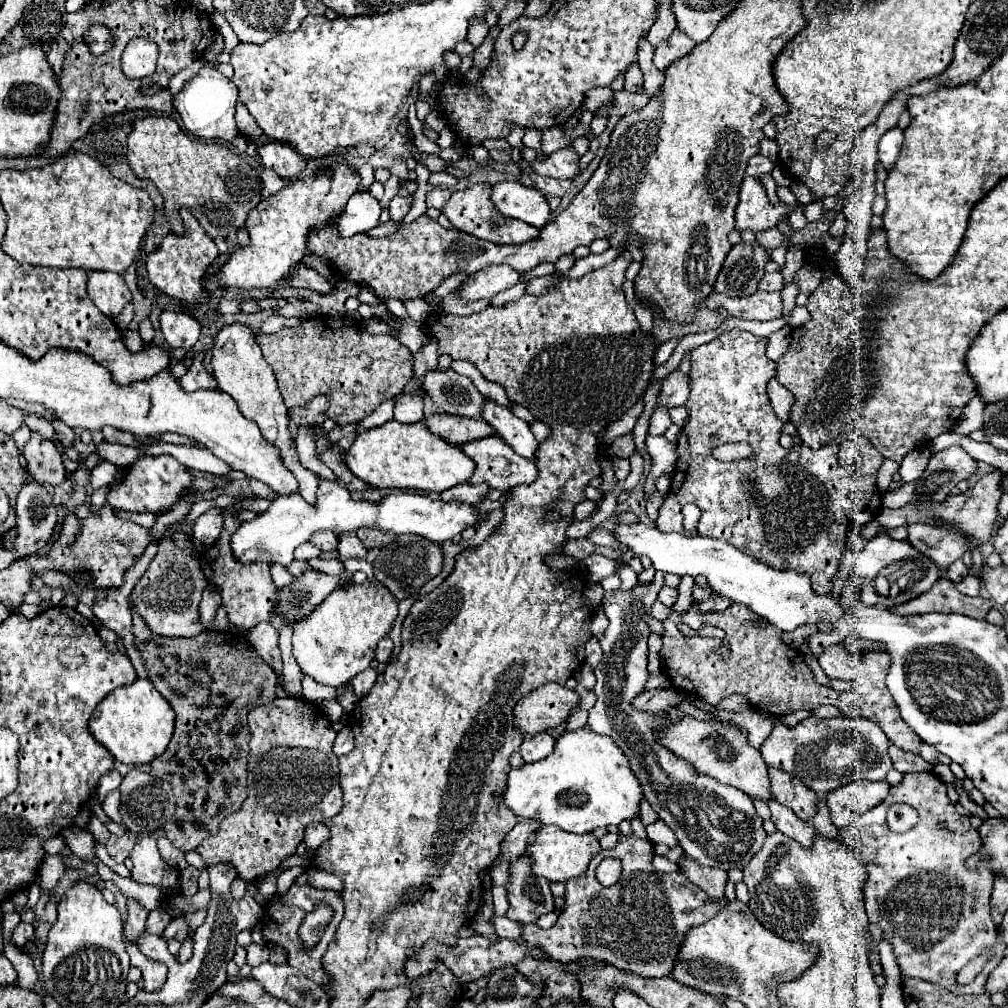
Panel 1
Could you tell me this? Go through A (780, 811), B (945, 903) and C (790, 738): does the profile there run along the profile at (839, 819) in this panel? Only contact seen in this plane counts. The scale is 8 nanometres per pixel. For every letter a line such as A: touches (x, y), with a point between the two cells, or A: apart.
A: apart
B: touches (867, 810)
C: touches (853, 781)

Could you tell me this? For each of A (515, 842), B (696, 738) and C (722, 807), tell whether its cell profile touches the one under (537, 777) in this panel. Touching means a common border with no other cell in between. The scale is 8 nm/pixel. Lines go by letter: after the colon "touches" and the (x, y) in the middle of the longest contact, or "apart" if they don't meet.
A: touches (532, 819)
B: apart
C: touches (623, 753)

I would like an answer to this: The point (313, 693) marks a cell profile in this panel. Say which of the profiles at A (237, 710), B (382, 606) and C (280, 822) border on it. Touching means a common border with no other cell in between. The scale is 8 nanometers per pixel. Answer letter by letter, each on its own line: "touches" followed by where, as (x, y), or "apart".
A: apart
B: touches (319, 682)
C: touches (307, 699)

